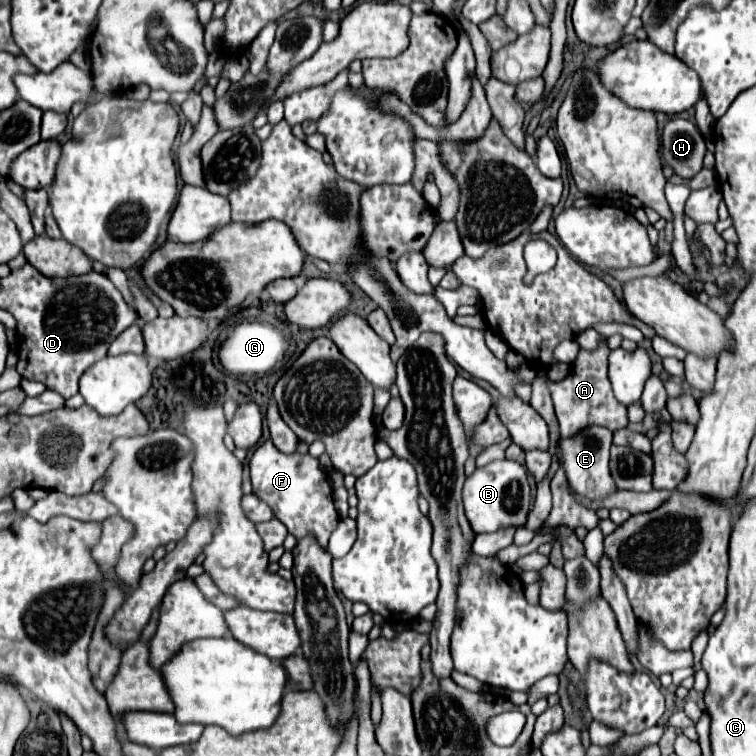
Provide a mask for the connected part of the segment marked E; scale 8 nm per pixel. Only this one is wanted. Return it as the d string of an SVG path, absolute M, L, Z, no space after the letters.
M586 426L580 432L562 438L560 450L562 450L562 466L568 478L568 484L586 498L606 498L612 494L616 484L612 482L608 460L610 460L610 446L612 446L612 430L604 426Z

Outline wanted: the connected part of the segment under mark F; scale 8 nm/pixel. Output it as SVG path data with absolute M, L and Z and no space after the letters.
M268 440L250 458L250 476L254 494L272 506L274 516L288 528L290 534L302 538L304 534L314 534L322 546L328 544L328 536L338 524L338 514L332 500L332 488L328 484L326 472L318 466L318 460L310 454L280 454L276 446Z

